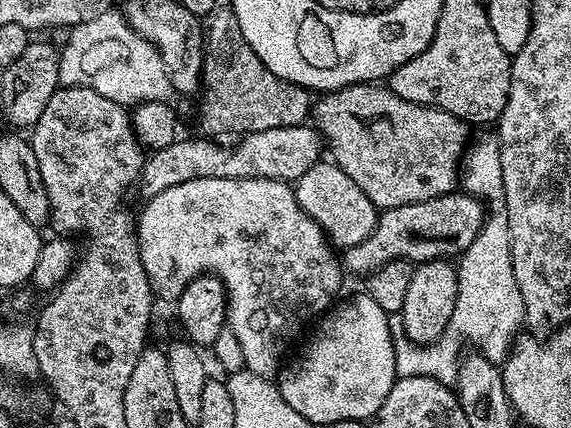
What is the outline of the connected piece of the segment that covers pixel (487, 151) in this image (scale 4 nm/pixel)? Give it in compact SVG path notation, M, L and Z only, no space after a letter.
M497 137L482 138L467 149L460 167L460 186L465 193L481 198L491 211L498 210L498 215L487 217L472 244L457 259L458 299L449 333L471 342L474 345L471 347L484 357L502 360L514 344L519 333L517 330L523 329L526 309L524 296L520 296L520 284L516 284L516 272L512 272L510 237L506 216L502 213L506 209L506 201Z

